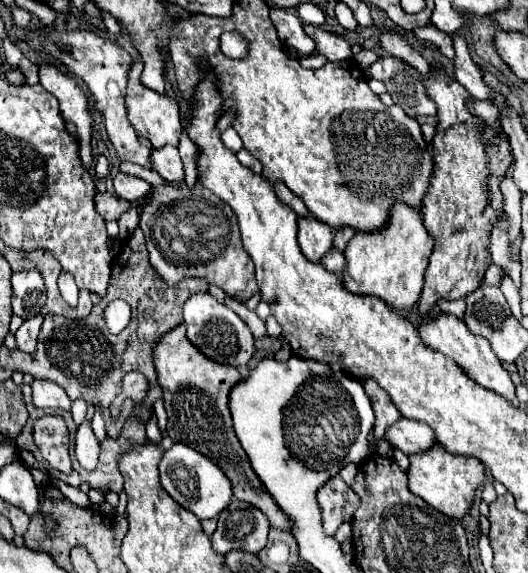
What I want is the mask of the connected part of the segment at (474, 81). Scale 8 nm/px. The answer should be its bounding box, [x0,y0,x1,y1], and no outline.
[452,33,496,101]

